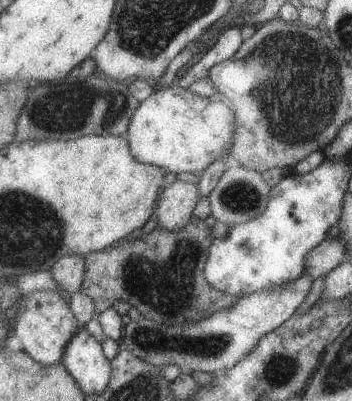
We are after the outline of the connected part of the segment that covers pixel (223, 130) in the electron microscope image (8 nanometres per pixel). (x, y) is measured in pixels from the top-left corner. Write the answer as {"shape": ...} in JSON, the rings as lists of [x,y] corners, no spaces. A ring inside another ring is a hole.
{"shape":[[[172,85],[152,91],[130,117],[125,133],[130,155],[144,165],[153,165],[168,173],[198,175],[216,157],[230,159],[230,155],[224,155],[230,152],[234,131],[234,113],[230,107],[221,94],[213,98],[198,97]]]}

